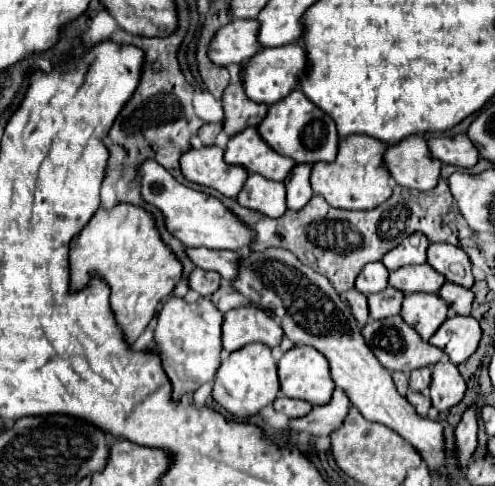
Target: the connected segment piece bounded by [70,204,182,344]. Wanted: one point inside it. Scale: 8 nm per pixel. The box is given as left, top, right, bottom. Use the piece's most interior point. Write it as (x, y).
(121, 246)

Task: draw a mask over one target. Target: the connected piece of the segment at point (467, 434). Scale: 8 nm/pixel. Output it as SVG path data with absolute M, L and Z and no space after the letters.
M468 408L462 416L460 424L454 430L456 438L456 460L460 468L468 466L468 460L472 458L476 450L476 432L478 432L478 412L476 408Z

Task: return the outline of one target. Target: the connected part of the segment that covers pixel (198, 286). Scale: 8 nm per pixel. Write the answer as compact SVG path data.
M194 268L188 276L188 286L190 290L196 290L200 296L210 296L218 290L222 278L214 272L206 272L202 268Z

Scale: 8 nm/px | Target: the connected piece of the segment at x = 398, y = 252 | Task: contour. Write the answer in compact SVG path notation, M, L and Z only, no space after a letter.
M412 234L400 246L390 250L382 258L382 264L388 270L396 270L396 268L410 266L410 264L424 264L426 262L426 248L428 248L428 244L430 242L428 242L428 238L424 234Z

